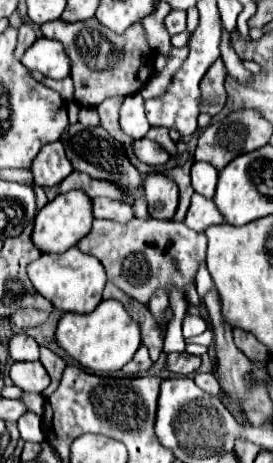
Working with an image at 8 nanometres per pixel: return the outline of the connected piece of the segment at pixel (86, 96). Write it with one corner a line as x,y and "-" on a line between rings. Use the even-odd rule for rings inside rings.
95,18
75,24
63,24
61,20
55,20
45,22
41,26
41,32
45,38
63,44
71,60
69,76
75,84
75,102
81,106
95,108
105,98
129,96
131,92
139,92
143,82
153,72
155,52
149,48
141,24
133,24
123,36
115,36
115,32
103,28

